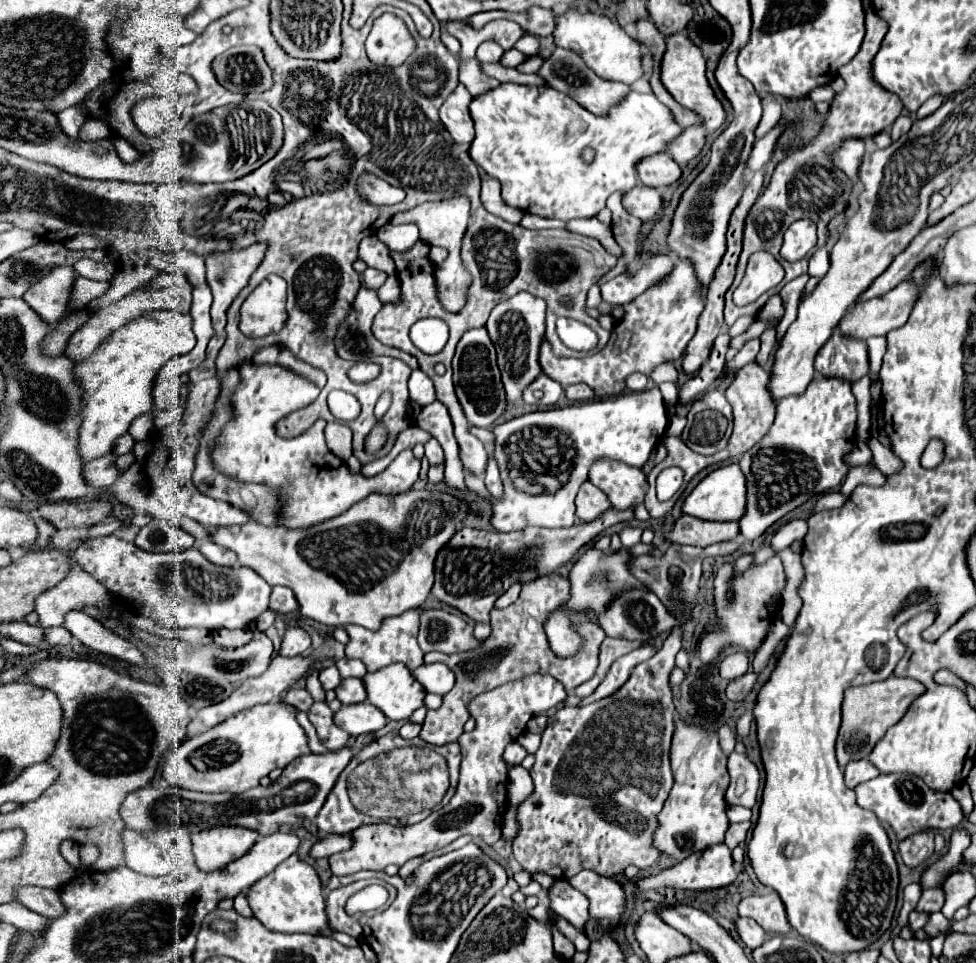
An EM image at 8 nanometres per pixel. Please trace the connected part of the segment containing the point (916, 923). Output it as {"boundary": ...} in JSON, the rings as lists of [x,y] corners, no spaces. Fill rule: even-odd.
{"boundary":[[[913,911],[910,913],[908,918],[908,925],[913,935],[915,934],[917,930],[924,927],[924,925],[928,921],[928,918],[929,918],[929,913],[925,913],[925,912],[919,913],[916,911]]]}

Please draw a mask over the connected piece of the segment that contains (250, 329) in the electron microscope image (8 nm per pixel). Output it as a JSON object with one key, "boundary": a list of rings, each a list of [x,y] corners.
{"boundary":[[[267,276],[251,292],[251,296],[241,306],[241,332],[249,338],[263,338],[281,332],[287,322],[285,310],[285,290],[287,284],[281,276]]]}

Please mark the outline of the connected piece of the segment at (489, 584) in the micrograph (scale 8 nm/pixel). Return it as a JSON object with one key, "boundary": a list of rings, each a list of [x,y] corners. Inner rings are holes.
{"boundary":[[[615,508],[607,510],[599,520],[589,524],[579,524],[571,528],[525,528],[517,532],[497,532],[497,530],[477,530],[477,528],[461,528],[455,536],[439,550],[435,558],[435,586],[431,594],[459,608],[463,614],[473,618],[475,622],[489,622],[489,612],[495,606],[495,600],[513,584],[533,580],[535,576],[545,576],[547,572],[555,572],[561,564],[573,558],[573,554],[593,540],[605,528],[631,520],[633,510],[619,512]]]}

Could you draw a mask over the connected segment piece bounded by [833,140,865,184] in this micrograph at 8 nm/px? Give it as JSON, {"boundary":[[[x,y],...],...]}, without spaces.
{"boundary":[[[847,140],[845,146],[841,146],[841,150],[837,150],[833,154],[835,166],[843,172],[847,172],[847,176],[857,184],[857,168],[859,168],[859,160],[865,152],[865,142],[863,140]]]}

